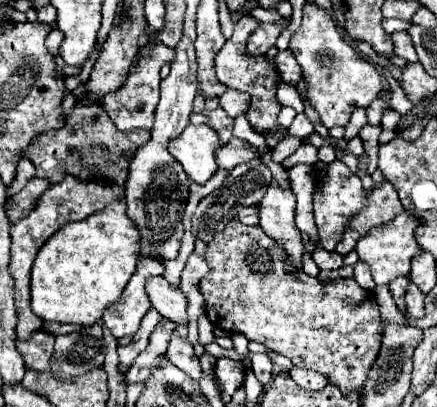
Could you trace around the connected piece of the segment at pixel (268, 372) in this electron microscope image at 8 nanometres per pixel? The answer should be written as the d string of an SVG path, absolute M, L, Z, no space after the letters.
M250 353L250 359L252 359L252 371L256 375L256 379L266 385L270 379L272 379L272 361L268 359L268 355L260 355L260 353Z

